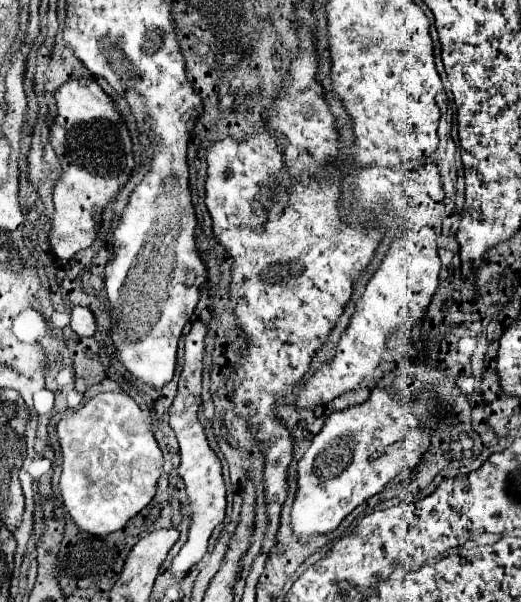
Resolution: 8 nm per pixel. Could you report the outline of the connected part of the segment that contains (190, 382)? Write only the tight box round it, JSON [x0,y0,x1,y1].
[169,319,225,577]

